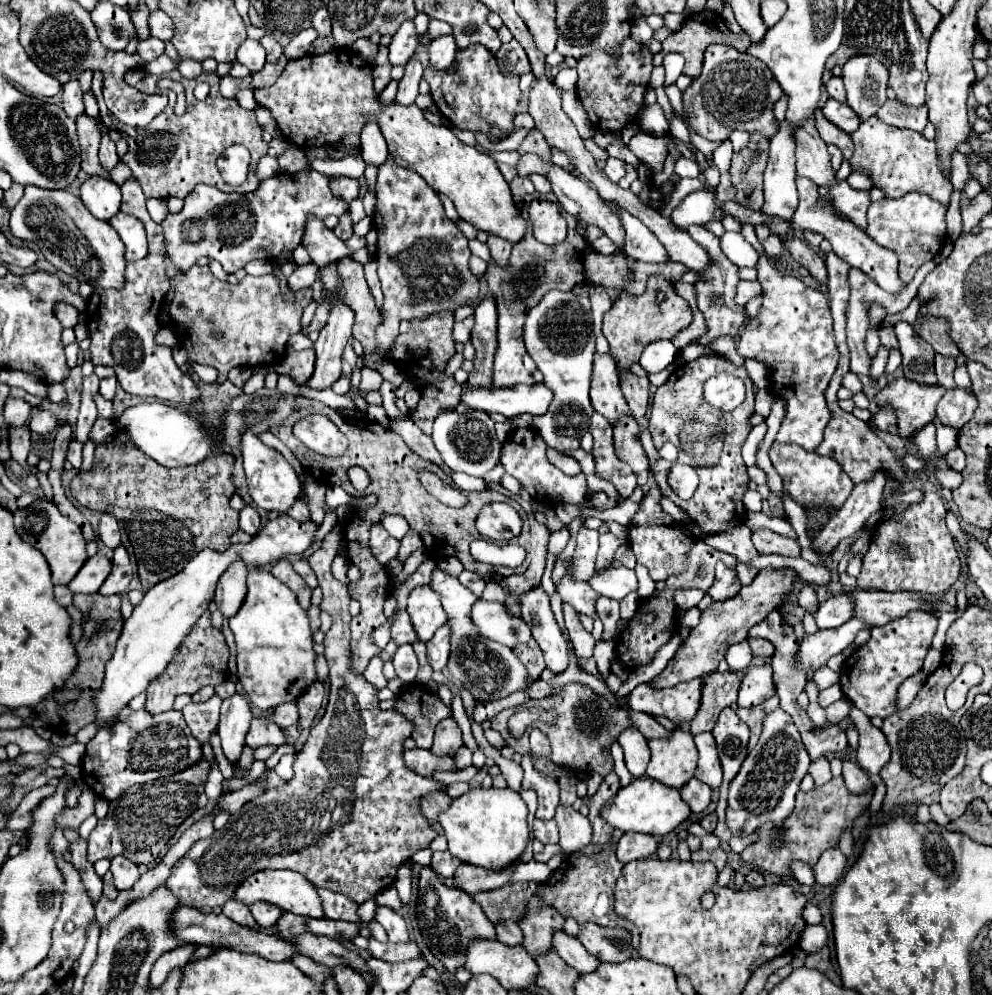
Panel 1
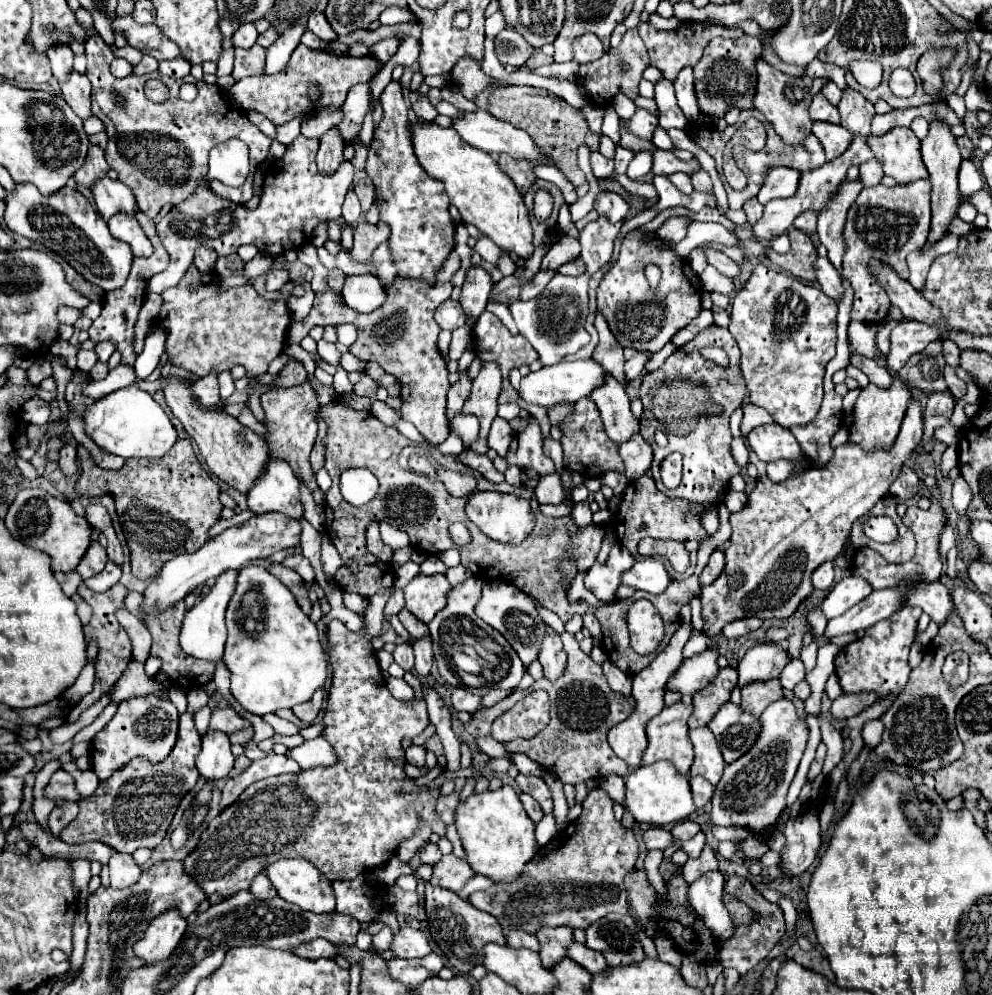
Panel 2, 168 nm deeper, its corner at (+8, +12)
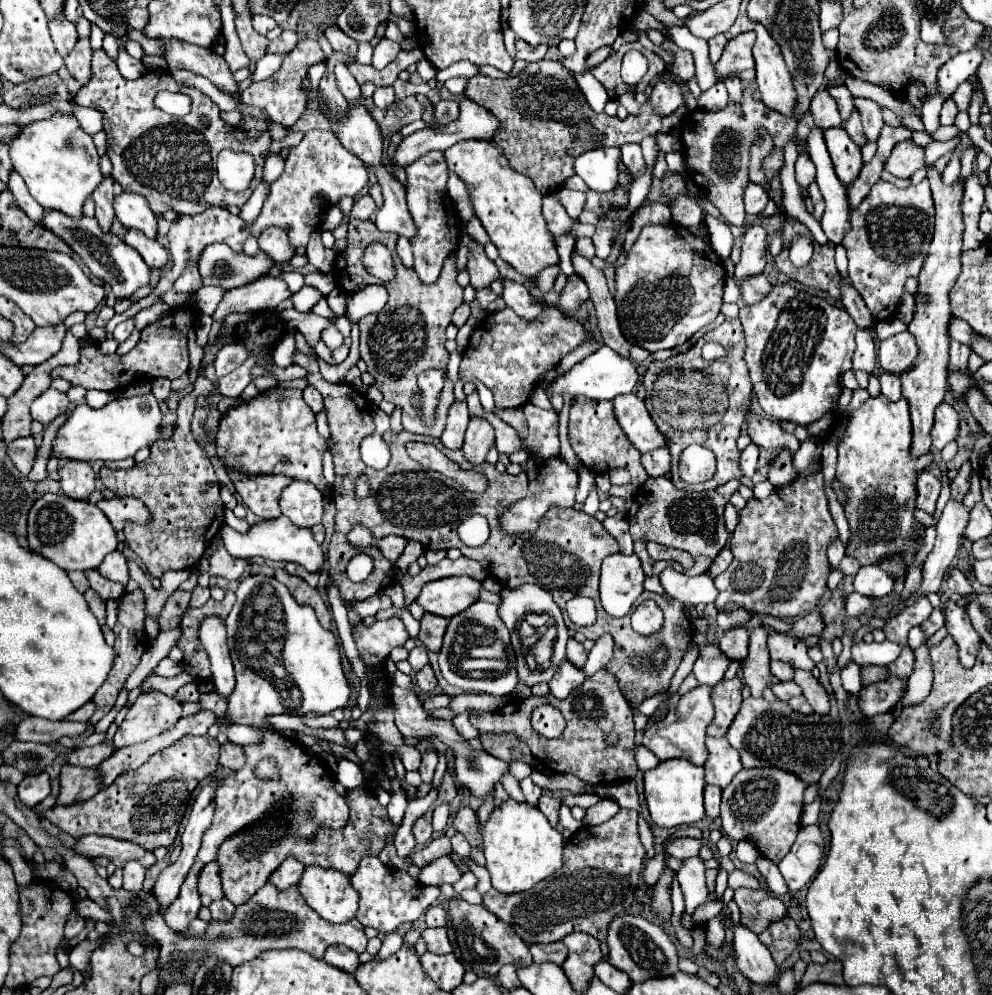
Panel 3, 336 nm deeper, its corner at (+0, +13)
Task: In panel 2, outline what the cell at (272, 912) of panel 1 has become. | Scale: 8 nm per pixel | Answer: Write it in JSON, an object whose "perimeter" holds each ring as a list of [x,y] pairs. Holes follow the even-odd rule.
{"perimeter":[[[260,873],[258,877],[254,877],[250,891],[252,891],[256,897],[260,897],[260,899],[272,899],[272,897],[276,897],[276,889],[274,889],[274,885],[270,883],[270,879],[268,879],[266,873]]]}

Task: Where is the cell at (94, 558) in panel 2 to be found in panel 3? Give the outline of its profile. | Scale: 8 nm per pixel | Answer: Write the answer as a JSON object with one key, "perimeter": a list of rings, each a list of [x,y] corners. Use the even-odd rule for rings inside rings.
{"perimeter":[[[116,550],[116,552],[110,552],[110,554],[102,560],[102,564],[98,566],[98,572],[100,572],[102,576],[114,580],[114,582],[124,584],[124,586],[126,586],[126,582],[128,582],[126,558],[124,558],[122,552],[118,552],[118,550]]]}

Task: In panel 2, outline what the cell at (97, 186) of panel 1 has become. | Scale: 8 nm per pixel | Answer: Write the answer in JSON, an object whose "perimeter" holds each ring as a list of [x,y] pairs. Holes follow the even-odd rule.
{"perimeter":[[[104,177],[102,181],[96,183],[96,189],[92,189],[92,193],[96,199],[98,211],[106,221],[116,213],[122,213],[128,217],[134,217],[138,213],[138,203],[132,189],[128,189],[120,181],[112,181]]]}

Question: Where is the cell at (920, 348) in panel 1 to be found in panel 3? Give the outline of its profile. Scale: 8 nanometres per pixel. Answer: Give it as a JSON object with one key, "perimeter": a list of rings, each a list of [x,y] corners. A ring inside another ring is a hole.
{"perimeter":[[[956,340],[950,342],[950,360],[948,360],[948,374],[952,372],[964,372],[968,366],[968,356],[970,356],[970,346],[958,344]]]}

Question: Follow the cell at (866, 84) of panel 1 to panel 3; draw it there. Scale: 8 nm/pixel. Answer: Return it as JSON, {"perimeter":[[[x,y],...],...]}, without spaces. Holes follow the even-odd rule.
{"perimeter":[[[854,108],[854,112],[850,114],[848,122],[846,122],[846,132],[850,134],[850,138],[856,142],[856,144],[864,144],[864,134],[862,134],[862,120],[860,120],[860,112]]]}

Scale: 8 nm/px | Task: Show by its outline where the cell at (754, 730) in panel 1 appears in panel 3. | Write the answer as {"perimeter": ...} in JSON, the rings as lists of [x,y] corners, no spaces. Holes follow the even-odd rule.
{"perimeter":[[[754,628],[750,632],[750,646],[748,656],[742,660],[742,680],[750,686],[752,696],[760,698],[764,688],[772,682],[772,672],[768,672],[768,648],[766,648],[768,632],[764,628]]]}

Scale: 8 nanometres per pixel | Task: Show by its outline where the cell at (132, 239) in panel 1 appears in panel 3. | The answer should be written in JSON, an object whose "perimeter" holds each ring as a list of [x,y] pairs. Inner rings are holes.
{"perimeter":[[[130,228],[126,232],[124,242],[130,244],[134,250],[138,250],[138,254],[144,258],[144,262],[150,268],[164,268],[164,266],[170,264],[168,250],[158,240],[152,240],[152,238],[144,236],[144,232],[140,232],[136,228]]]}

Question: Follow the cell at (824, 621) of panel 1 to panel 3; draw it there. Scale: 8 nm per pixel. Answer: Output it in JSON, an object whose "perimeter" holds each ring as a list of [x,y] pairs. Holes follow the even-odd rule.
{"perimeter":[[[862,566],[852,582],[854,590],[868,598],[882,598],[894,590],[894,578],[878,566]]]}

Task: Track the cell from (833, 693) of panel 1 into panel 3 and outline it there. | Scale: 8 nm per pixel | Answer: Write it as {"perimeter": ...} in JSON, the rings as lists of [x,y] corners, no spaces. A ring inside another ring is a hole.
{"perimeter":[[[780,682],[780,684],[774,684],[772,686],[772,692],[776,694],[776,698],[780,698],[780,700],[790,700],[790,698],[794,698],[794,696],[800,696],[802,692],[800,692],[800,686],[796,684],[796,682]]]}

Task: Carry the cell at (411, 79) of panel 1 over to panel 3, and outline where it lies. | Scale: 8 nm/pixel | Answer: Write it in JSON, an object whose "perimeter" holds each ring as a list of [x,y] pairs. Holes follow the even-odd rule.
{"perimeter":[[[428,152],[406,166],[406,198],[408,210],[412,214],[416,236],[410,238],[412,252],[414,252],[414,270],[422,282],[432,284],[442,268],[442,262],[456,250],[462,234],[462,222],[454,210],[452,198],[448,194],[448,168],[444,162],[442,152]]]}

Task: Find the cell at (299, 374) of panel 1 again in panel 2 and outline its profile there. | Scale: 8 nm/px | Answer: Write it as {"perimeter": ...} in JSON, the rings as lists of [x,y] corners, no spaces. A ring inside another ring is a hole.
{"perimeter":[[[290,357],[288,365],[286,365],[286,367],[280,371],[280,377],[278,377],[276,385],[288,385],[288,387],[296,387],[296,385],[302,385],[302,383],[306,383],[306,381],[308,381],[308,373],[306,373],[304,365],[302,365],[298,359]]]}

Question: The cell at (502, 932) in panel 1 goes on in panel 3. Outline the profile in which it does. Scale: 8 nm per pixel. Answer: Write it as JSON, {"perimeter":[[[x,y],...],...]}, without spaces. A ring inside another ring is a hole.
{"perimeter":[[[562,942],[556,944],[530,944],[534,962],[556,962],[562,964],[566,958],[566,948]]]}

